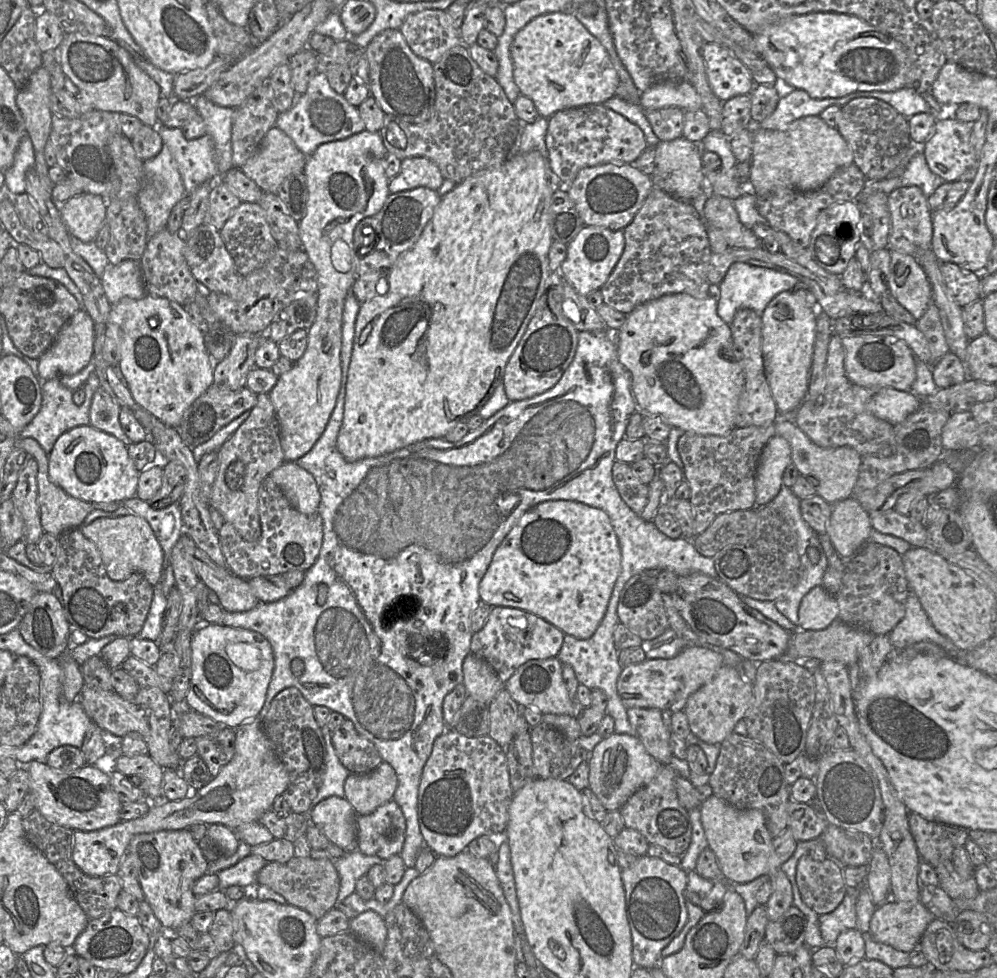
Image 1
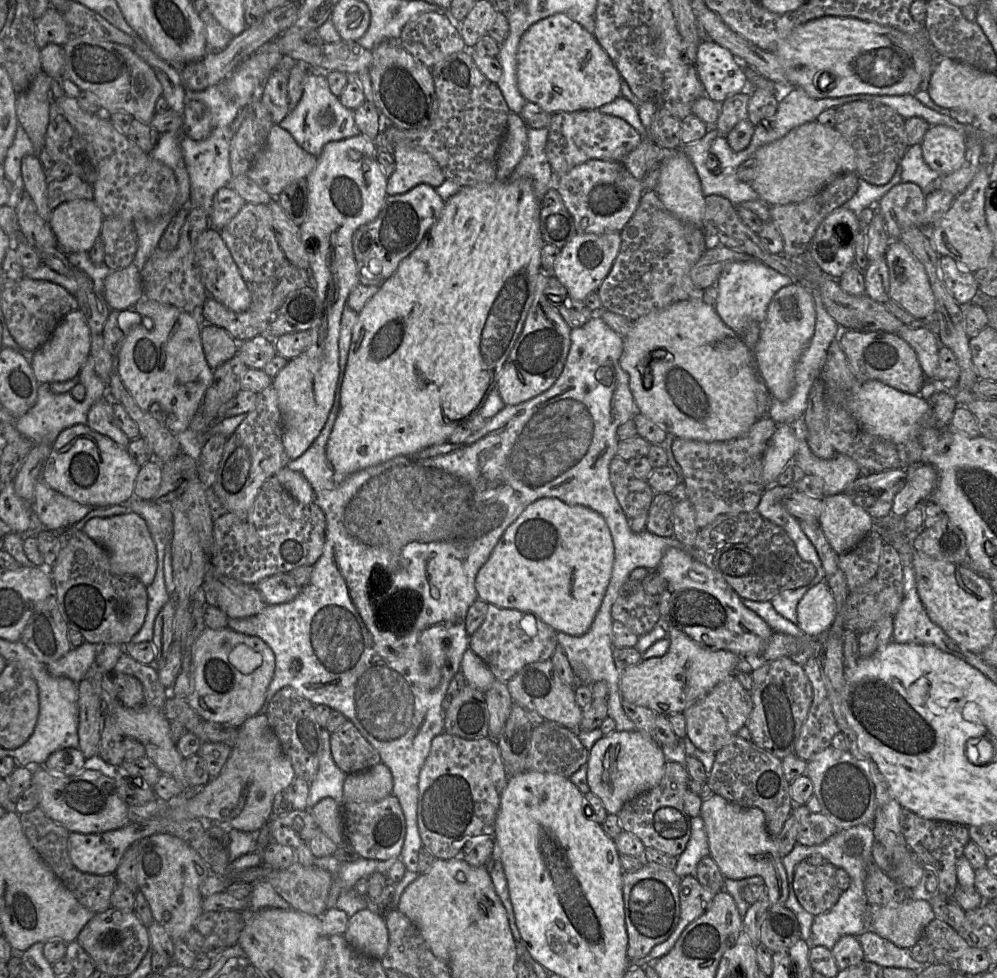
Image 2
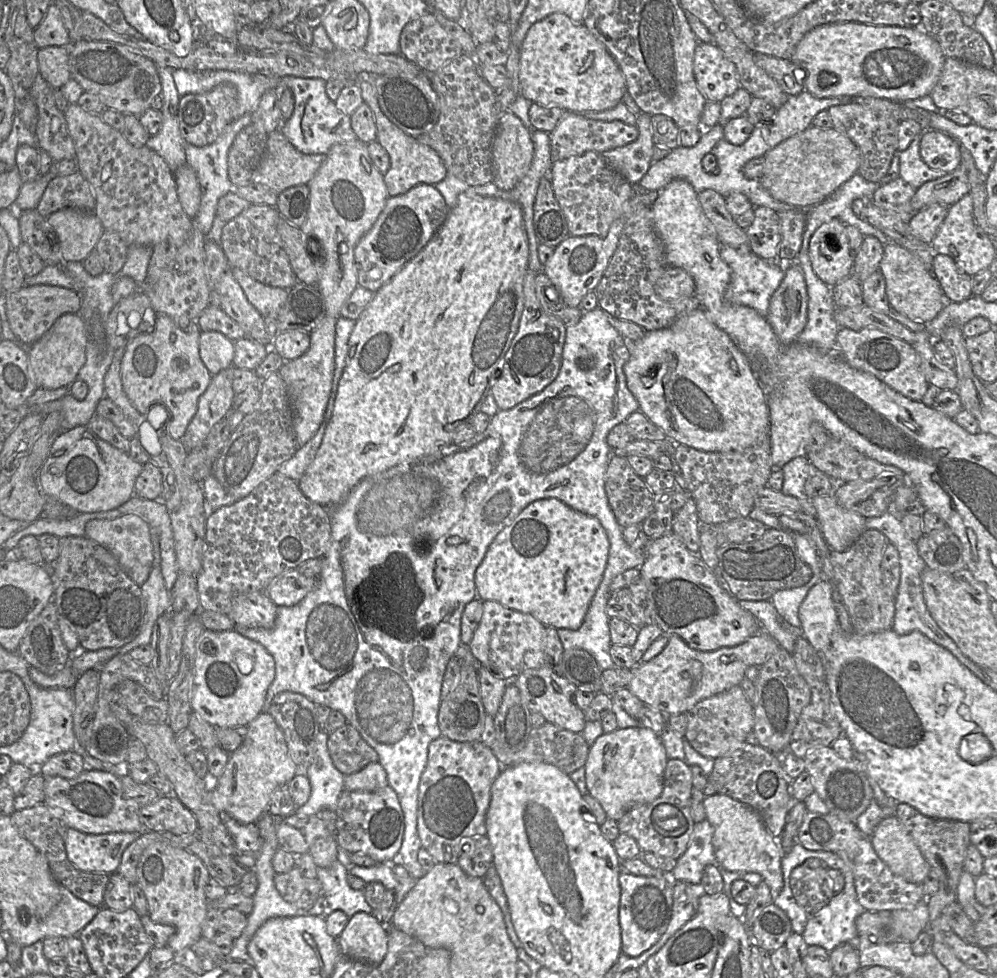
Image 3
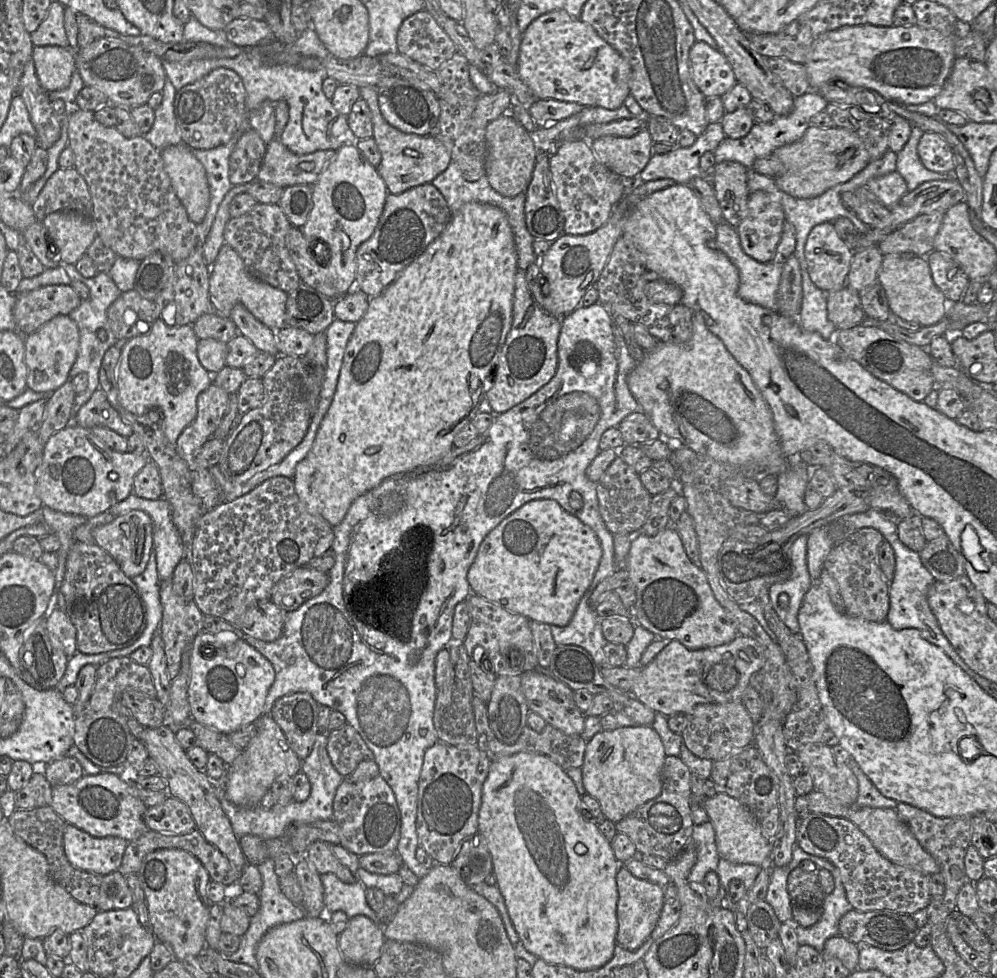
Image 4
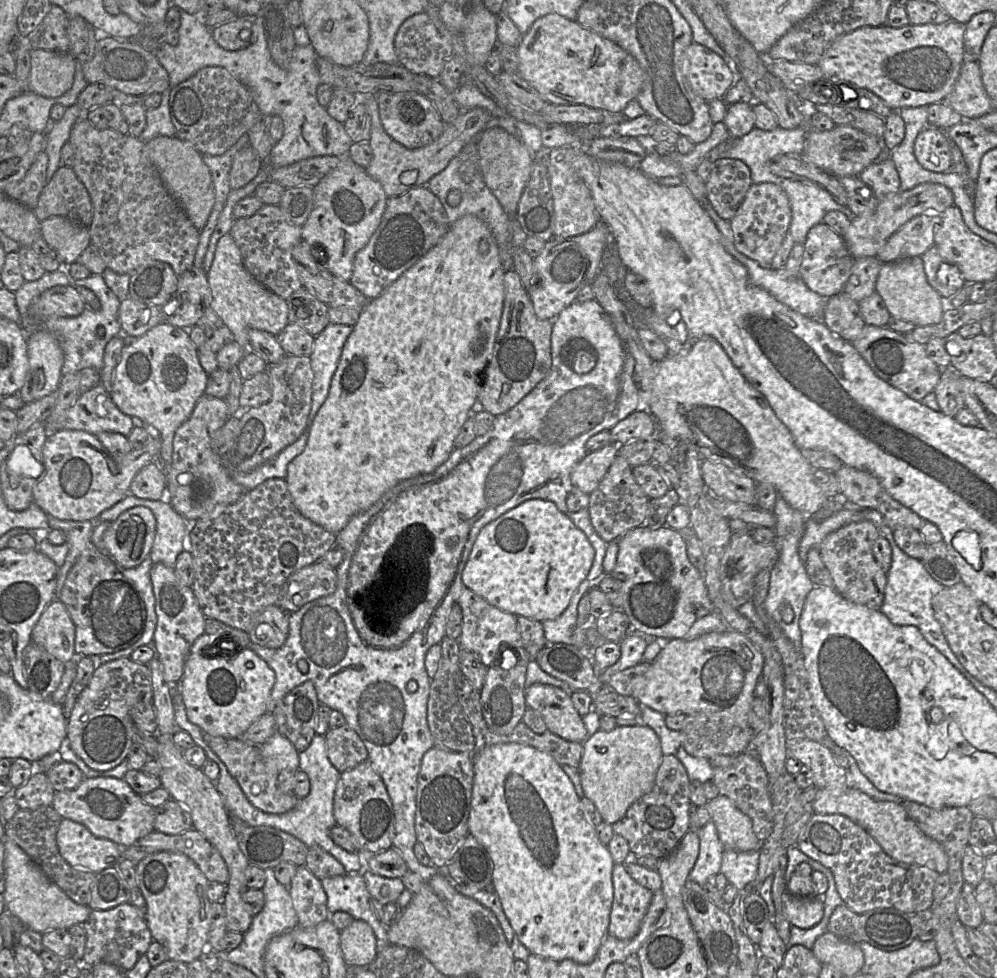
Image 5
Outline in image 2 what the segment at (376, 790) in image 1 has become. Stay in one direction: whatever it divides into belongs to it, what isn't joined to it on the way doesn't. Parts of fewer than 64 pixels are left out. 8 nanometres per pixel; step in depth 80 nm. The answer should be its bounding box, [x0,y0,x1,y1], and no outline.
[343,762,393,802]

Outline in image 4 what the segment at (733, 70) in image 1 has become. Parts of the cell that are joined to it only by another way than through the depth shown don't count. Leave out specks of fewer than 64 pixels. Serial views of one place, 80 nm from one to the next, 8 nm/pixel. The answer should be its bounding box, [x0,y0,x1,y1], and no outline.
[689,41,737,98]

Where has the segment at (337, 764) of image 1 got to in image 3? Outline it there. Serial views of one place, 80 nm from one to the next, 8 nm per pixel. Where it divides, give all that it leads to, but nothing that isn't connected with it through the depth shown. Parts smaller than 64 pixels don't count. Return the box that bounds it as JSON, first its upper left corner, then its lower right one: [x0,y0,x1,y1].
[294,730,345,815]

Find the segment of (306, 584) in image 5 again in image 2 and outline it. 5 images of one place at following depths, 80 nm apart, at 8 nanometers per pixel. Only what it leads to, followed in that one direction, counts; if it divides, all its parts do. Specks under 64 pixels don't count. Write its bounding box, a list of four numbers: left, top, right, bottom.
[255,573,300,604]

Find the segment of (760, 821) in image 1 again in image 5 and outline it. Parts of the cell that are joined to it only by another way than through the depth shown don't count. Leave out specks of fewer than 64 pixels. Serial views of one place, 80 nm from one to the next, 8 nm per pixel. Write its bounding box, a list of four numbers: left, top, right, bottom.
[706,794,762,850]

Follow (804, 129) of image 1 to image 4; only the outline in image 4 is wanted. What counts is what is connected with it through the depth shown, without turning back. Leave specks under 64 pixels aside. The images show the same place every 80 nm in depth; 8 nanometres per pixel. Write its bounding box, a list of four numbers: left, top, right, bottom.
[771,125,870,199]

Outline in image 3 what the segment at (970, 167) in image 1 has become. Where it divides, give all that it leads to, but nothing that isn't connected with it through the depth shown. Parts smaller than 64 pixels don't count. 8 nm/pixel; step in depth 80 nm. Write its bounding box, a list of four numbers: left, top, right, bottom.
[919,129,961,172]

